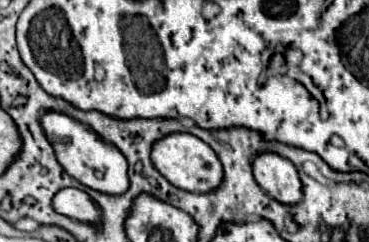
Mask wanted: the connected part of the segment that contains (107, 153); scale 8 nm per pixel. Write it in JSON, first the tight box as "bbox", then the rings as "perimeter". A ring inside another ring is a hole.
{"bbox":[39,111,129,195],"perimeter":[[[45,111],[39,119],[49,143],[53,145],[55,157],[59,161],[59,165],[71,175],[75,177],[79,183],[107,193],[107,195],[121,195],[127,191],[129,187],[129,177],[127,177],[127,159],[123,157],[123,153],[107,143],[105,139],[101,139],[93,129],[89,129],[87,125],[83,125],[81,121],[59,113],[59,111]],[[95,169],[99,169],[103,175],[95,177]]]}

